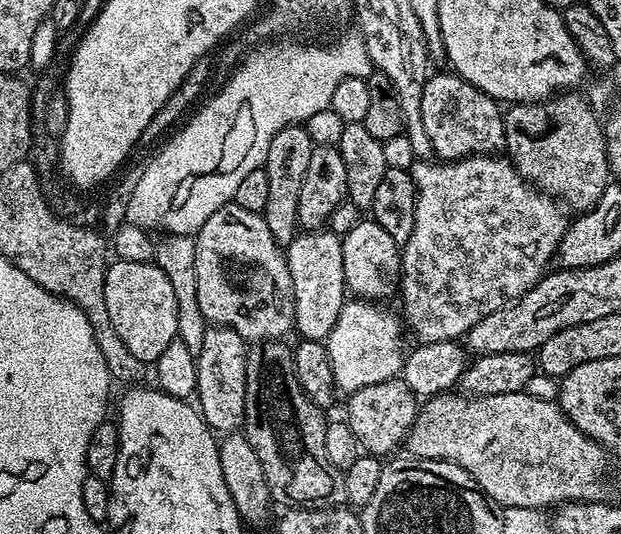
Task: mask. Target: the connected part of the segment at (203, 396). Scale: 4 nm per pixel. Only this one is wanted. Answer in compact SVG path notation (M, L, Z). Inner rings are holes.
M209 325L202 337L201 349L196 355L198 408L209 427L219 433L230 433L242 426L247 380L247 341L235 330Z

